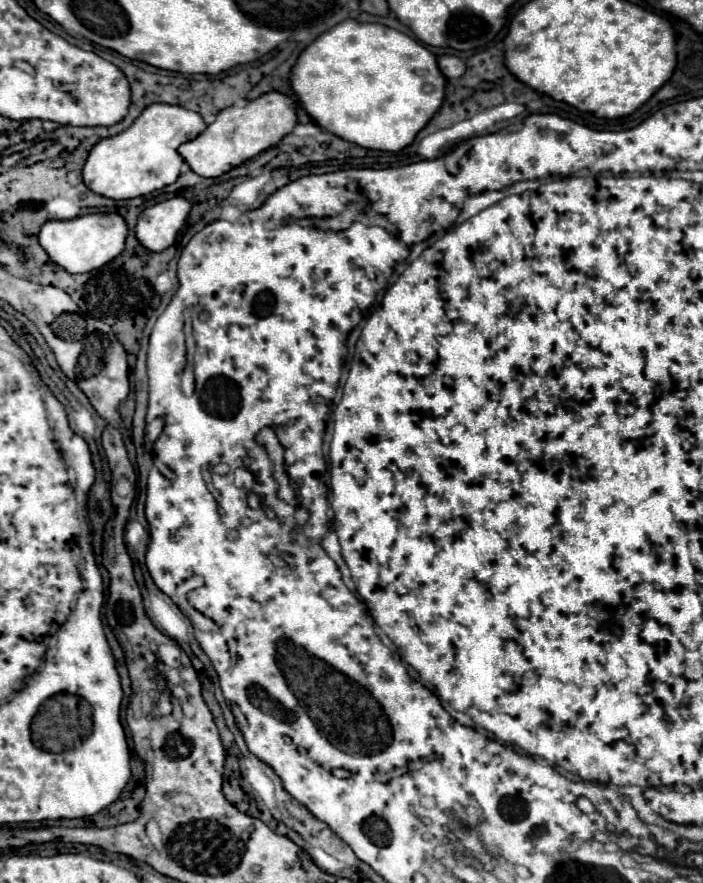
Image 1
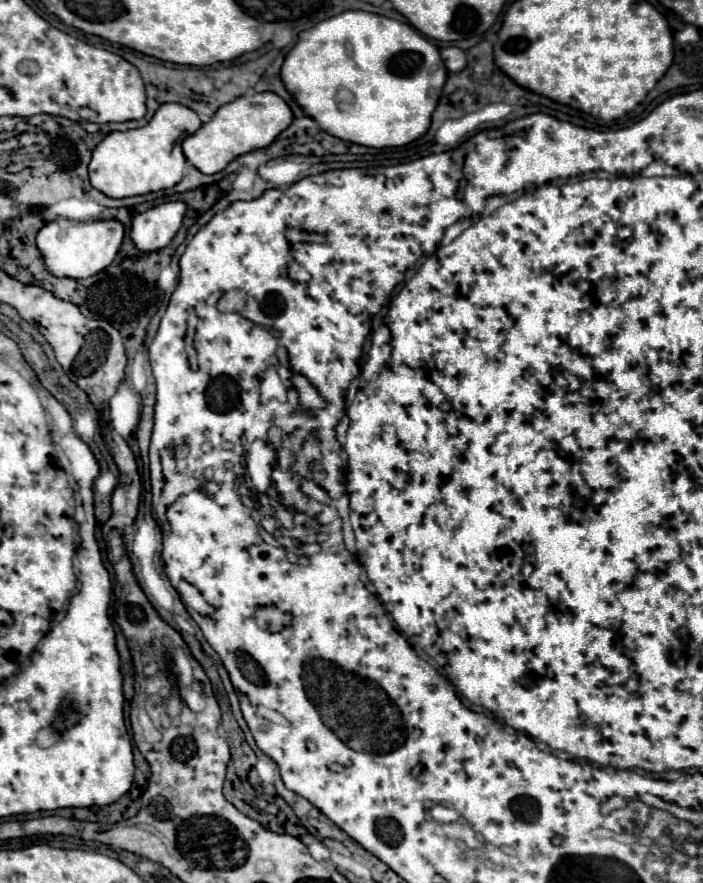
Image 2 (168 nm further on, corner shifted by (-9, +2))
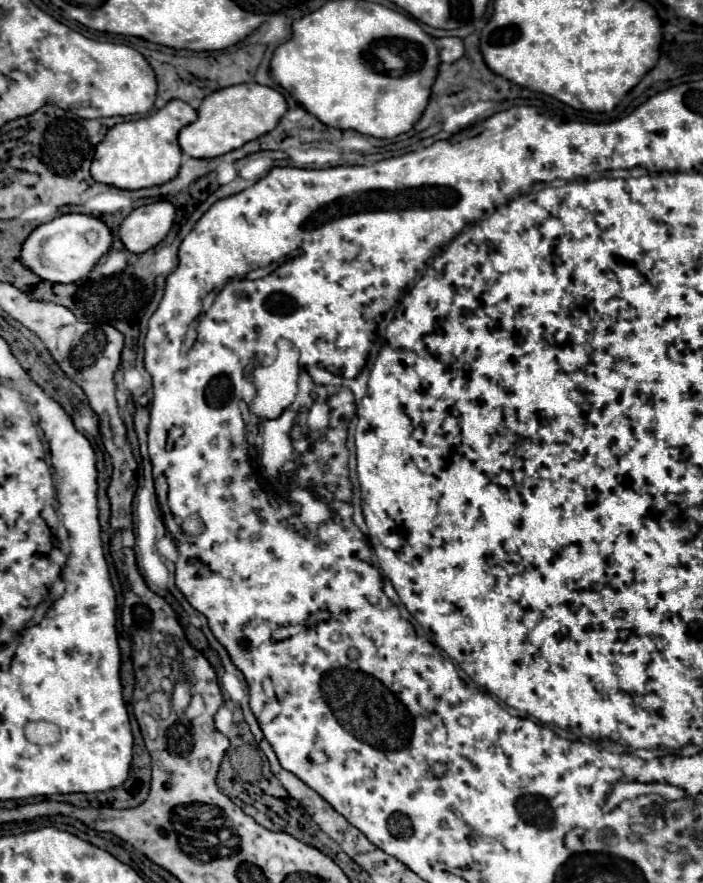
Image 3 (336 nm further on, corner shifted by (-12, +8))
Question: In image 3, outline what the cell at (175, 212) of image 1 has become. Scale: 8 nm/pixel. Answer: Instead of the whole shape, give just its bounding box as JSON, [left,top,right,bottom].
[120,202,176,252]

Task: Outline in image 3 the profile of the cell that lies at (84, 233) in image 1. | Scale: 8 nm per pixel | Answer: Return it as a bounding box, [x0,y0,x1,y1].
[22,214,112,284]

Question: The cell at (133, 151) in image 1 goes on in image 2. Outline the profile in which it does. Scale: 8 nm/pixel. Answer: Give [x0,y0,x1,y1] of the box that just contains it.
[89,104,201,198]

